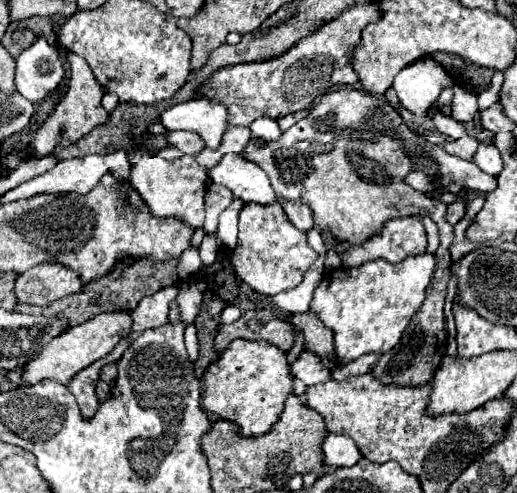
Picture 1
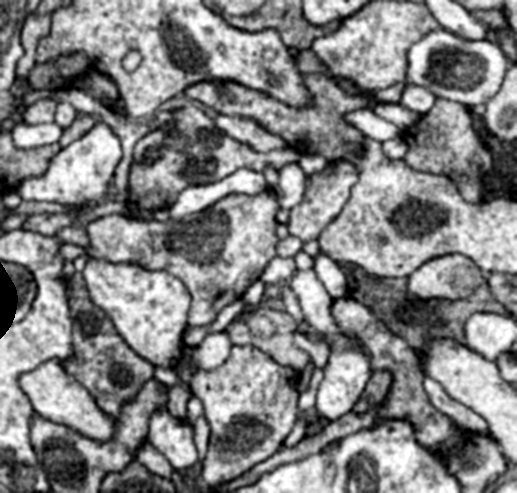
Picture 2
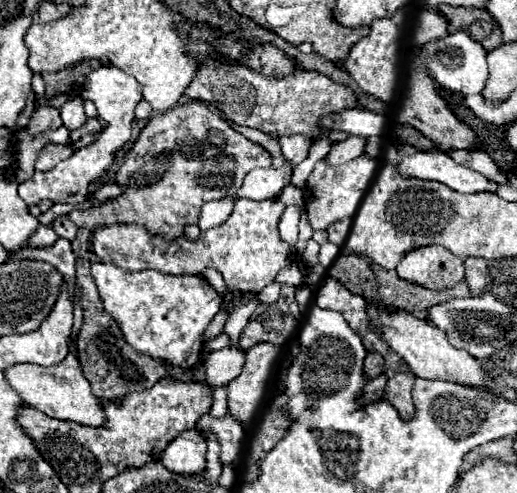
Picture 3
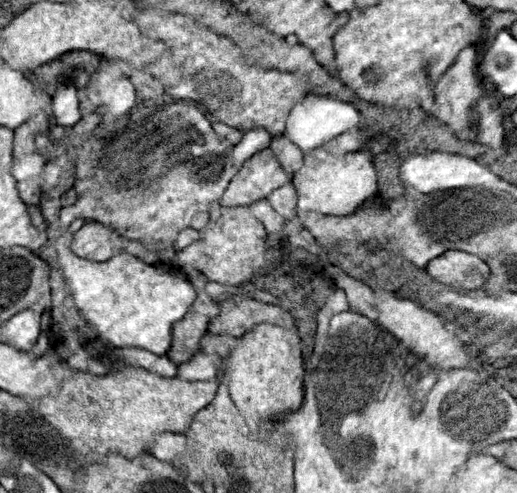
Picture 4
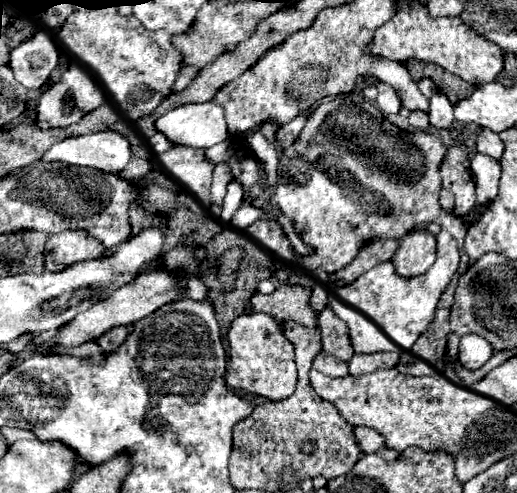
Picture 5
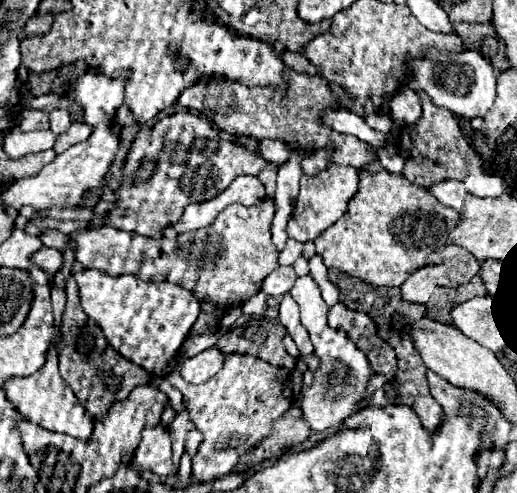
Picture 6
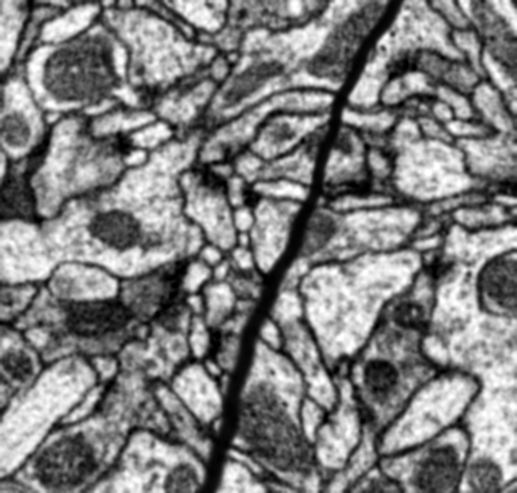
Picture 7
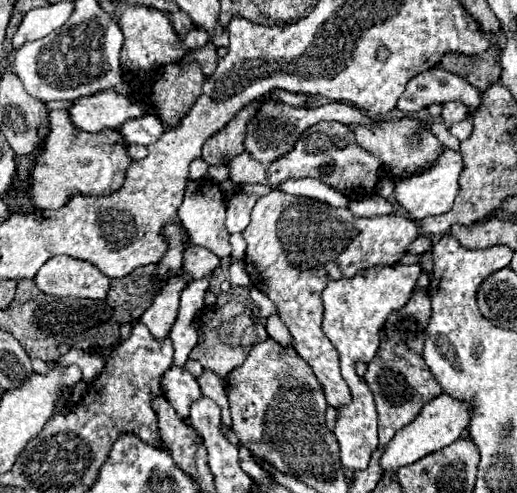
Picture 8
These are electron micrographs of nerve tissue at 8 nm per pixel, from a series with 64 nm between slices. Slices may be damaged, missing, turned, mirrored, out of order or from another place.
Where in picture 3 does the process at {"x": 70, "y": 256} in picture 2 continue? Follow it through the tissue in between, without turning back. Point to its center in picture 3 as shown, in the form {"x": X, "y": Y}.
{"x": 61, "y": 256}

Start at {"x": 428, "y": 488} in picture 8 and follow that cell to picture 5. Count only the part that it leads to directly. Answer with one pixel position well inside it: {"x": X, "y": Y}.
{"x": 444, "y": 412}

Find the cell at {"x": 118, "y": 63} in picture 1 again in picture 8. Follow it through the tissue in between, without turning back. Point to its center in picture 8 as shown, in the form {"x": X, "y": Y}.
{"x": 149, "y": 40}

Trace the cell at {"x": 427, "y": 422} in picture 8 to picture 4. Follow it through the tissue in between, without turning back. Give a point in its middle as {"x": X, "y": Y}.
{"x": 5, "y": 367}

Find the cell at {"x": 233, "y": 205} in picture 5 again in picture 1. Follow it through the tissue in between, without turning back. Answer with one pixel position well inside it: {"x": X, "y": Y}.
{"x": 208, "y": 248}

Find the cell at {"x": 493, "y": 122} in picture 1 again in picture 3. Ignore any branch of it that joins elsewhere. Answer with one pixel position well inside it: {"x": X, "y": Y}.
{"x": 47, "y": 119}

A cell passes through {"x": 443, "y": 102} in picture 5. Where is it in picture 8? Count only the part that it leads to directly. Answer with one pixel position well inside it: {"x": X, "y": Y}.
{"x": 455, "y": 112}

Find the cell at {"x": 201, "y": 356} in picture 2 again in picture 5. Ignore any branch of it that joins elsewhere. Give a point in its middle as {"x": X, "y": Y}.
{"x": 330, "y": 366}

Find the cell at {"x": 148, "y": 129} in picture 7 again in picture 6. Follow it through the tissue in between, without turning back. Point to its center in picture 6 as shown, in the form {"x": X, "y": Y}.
{"x": 345, "y": 122}

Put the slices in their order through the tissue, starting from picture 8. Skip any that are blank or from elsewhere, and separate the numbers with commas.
8, 7, 2, 6, 3, 1, 4, 5

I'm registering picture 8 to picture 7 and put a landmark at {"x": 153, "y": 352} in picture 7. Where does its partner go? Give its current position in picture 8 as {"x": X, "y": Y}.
{"x": 138, "y": 349}

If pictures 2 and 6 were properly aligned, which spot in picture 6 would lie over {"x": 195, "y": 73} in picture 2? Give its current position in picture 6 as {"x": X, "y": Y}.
{"x": 193, "y": 81}

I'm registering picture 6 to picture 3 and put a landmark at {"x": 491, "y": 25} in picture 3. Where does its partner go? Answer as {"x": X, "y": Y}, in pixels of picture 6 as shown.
{"x": 500, "y": 42}

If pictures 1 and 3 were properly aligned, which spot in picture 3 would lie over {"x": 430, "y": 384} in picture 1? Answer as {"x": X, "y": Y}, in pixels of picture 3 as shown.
{"x": 89, "y": 388}

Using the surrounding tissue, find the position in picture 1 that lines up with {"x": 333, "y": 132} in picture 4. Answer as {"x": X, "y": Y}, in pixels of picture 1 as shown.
{"x": 188, "y": 127}

